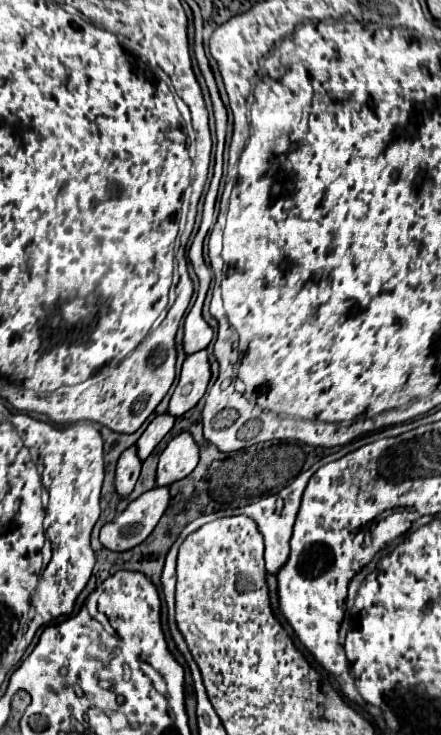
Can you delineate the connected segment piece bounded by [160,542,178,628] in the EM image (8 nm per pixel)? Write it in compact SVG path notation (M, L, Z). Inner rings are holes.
M178 542L168 550L164 570L160 576L162 592L164 592L164 600L166 600L166 608L168 608L168 628L174 626L172 614L174 614L174 586L176 586L176 554L178 554Z

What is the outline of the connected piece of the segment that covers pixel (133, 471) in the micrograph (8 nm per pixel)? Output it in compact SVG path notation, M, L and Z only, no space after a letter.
M134 446L122 452L118 466L116 466L116 478L114 478L114 488L116 488L118 496L126 498L134 490L134 484L136 484L138 474L140 474L140 466L142 466L142 462L136 456Z

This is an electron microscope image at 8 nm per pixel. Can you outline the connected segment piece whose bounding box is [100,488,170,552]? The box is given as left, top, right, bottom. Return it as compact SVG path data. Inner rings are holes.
M152 488L128 504L128 508L114 520L102 526L100 542L114 552L126 552L144 542L164 510L168 508L168 488Z

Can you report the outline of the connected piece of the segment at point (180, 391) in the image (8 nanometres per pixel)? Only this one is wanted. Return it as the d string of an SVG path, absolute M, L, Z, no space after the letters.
M200 350L184 360L182 372L178 378L178 386L168 404L168 412L178 418L184 412L188 412L190 408L194 408L198 404L198 400L204 396L208 382L210 382L208 354L206 354L206 350Z

